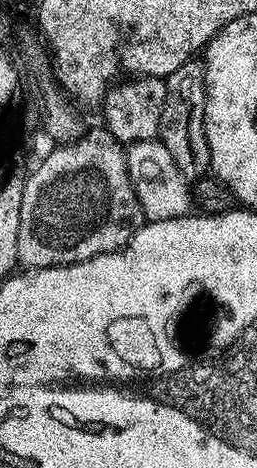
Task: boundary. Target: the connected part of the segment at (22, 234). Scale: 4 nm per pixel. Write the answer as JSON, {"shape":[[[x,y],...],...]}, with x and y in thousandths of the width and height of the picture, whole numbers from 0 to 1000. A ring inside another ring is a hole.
{"shape":[[[409,271],[335,276],[284,301],[237,303],[97,378],[89,466],[74,474],[74,558],[117,575],[198,573],[226,564],[304,564],[358,547],[467,538],[568,476],[564,451],[533,421],[502,370],[490,318]]]}

